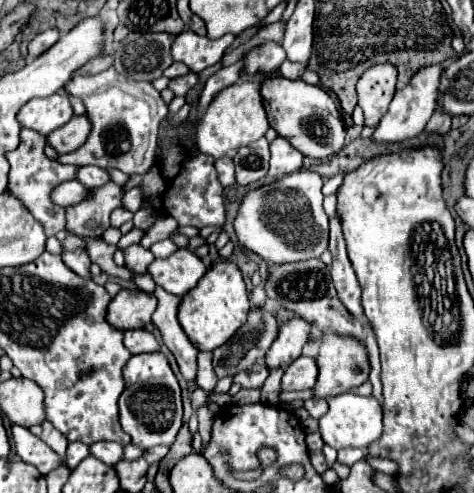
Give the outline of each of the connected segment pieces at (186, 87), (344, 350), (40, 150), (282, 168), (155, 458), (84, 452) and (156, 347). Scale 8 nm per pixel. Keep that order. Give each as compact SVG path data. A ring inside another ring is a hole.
M188 71L184 77L176 77L176 79L170 79L168 83L168 89L174 91L174 95L186 95L198 81L198 75Z
M324 335L316 361L318 361L320 373L318 373L318 381L314 385L314 399L330 399L334 395L346 393L346 391L368 381L370 363L368 363L366 349L358 341L354 341L352 337L340 337L340 335L328 337L328 335Z
M22 129L20 131L20 145L14 151L6 153L6 161L10 163L10 175L8 175L8 191L14 193L14 197L18 197L26 209L34 215L36 221L42 223L44 231L48 237L56 235L58 231L62 231L66 227L66 215L64 215L64 207L58 207L50 201L50 191L68 179L76 177L76 169L74 165L60 165L58 161L50 161L44 155L44 137L32 129Z
M278 137L276 141L270 143L270 175L272 177L282 177L294 171L300 171L304 167L304 157L282 137Z
M155 446L149 450L146 450L143 457L146 459L149 465L161 461L169 451L168 446Z
M72 441L68 443L68 455L66 455L66 463L70 469L74 469L84 457L88 457L88 445L80 443L80 441Z
M132 329L124 333L124 345L126 349L136 355L136 353L154 353L160 351L160 341L146 329Z

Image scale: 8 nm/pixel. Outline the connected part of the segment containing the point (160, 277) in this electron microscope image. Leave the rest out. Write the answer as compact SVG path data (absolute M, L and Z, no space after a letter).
M178 249L170 257L156 259L148 271L154 277L154 283L168 289L174 295L186 295L200 277L206 273L206 265L188 249Z

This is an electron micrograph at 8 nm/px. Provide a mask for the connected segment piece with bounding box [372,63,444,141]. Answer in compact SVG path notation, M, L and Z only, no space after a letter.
M444 63L432 65L432 67L420 67L418 73L408 81L408 85L404 89L396 91L396 95L388 107L388 113L382 117L372 139L374 141L402 141L402 139L418 135L426 127L426 123L430 121L430 117L436 109L436 97L438 97L442 71L444 71Z

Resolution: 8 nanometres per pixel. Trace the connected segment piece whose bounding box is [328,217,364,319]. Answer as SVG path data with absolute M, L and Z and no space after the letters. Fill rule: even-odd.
M334 217L330 221L330 253L334 257L332 263L332 279L338 291L338 297L342 301L342 305L348 309L348 313L356 315L356 319L364 317L362 305L360 305L360 285L356 281L352 263L348 261L348 253L344 249L344 235L340 231L340 219Z

